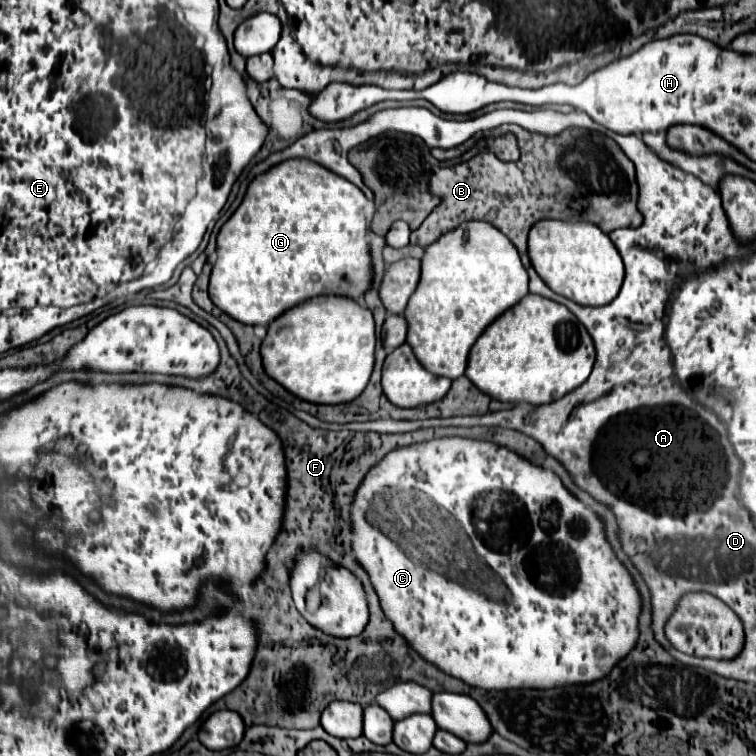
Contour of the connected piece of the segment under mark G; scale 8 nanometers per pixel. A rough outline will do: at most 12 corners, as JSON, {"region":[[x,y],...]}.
{"region":[[307,158],[253,178],[219,230],[209,298],[267,326],[357,300],[355,184]]}

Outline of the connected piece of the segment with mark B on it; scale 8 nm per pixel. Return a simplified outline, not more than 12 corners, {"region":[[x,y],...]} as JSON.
{"region":[[521,126],[521,158],[435,166],[411,244],[487,220],[529,268],[539,220],[637,228],[635,166],[609,136]]}

